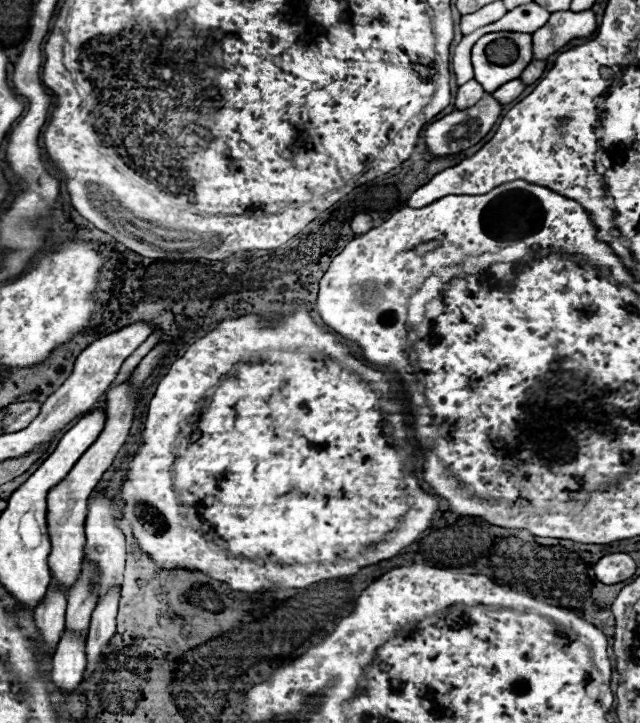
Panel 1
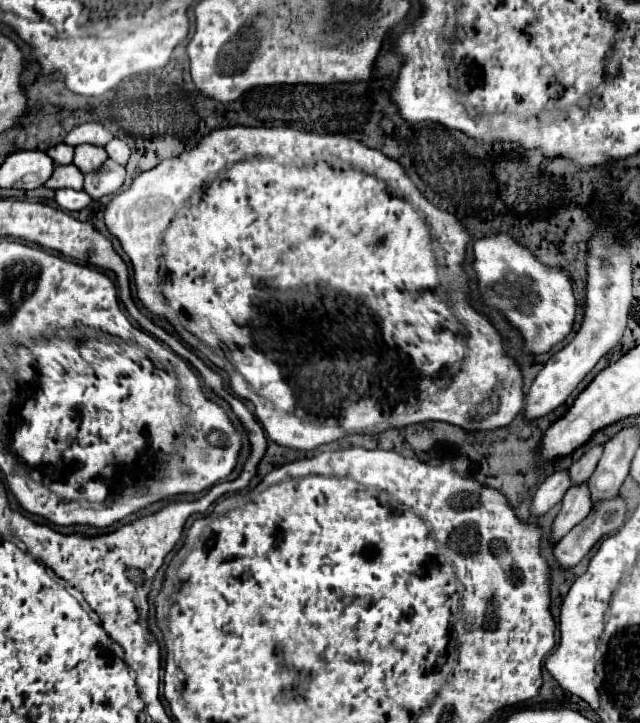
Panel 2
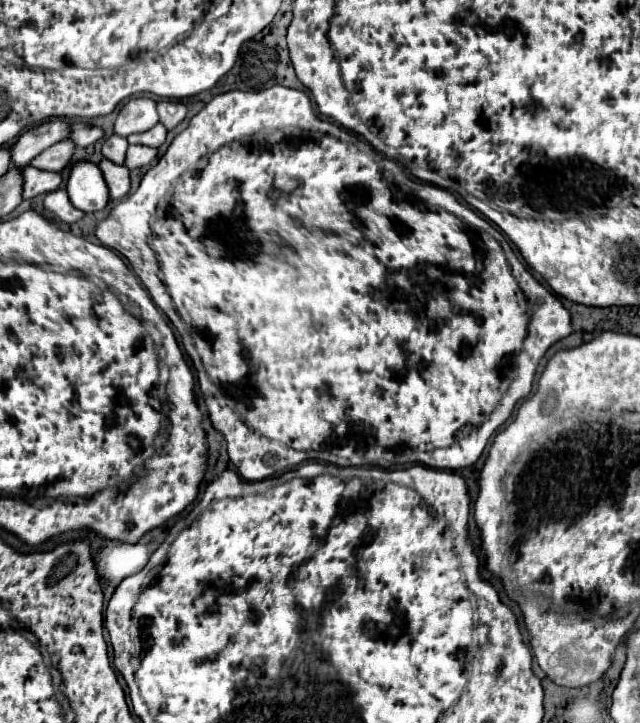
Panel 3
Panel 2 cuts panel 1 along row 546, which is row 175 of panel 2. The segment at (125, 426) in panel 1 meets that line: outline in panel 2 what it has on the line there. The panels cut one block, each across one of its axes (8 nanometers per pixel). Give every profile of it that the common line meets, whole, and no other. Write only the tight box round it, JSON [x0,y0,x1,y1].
[44,164,84,190]

